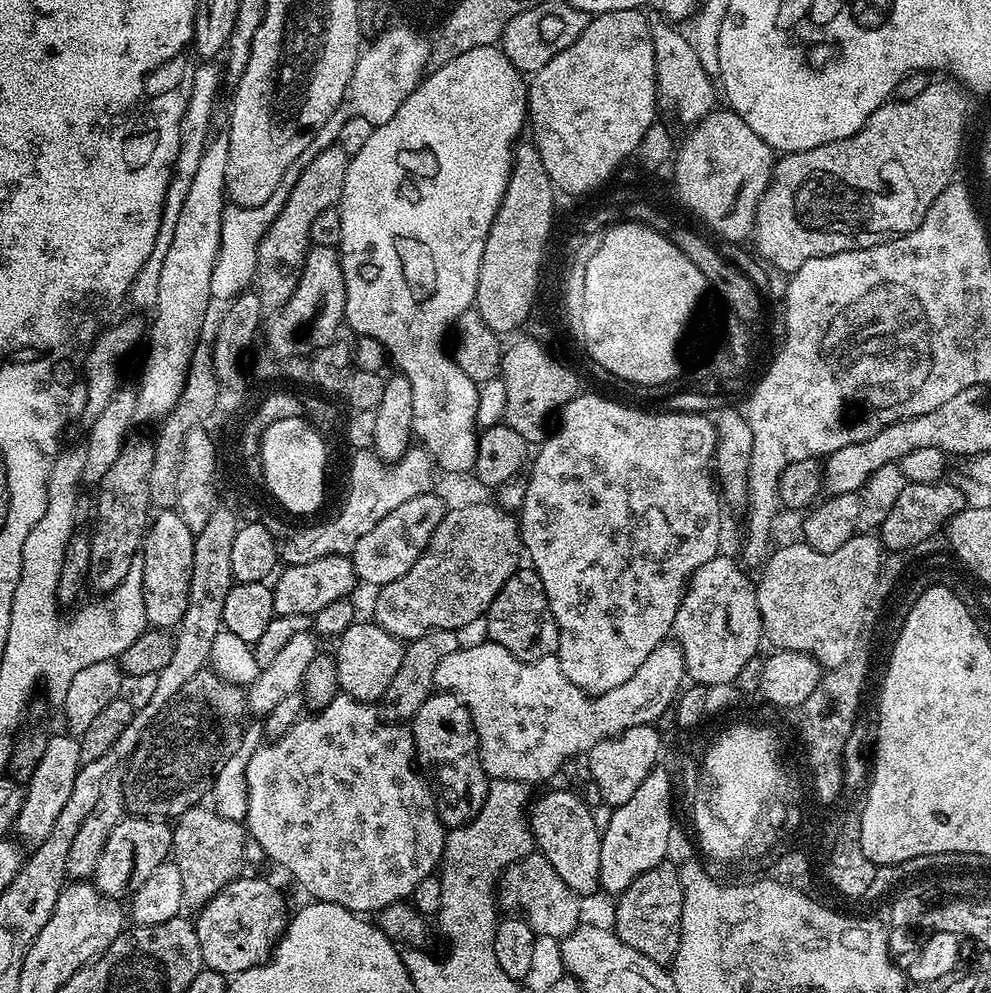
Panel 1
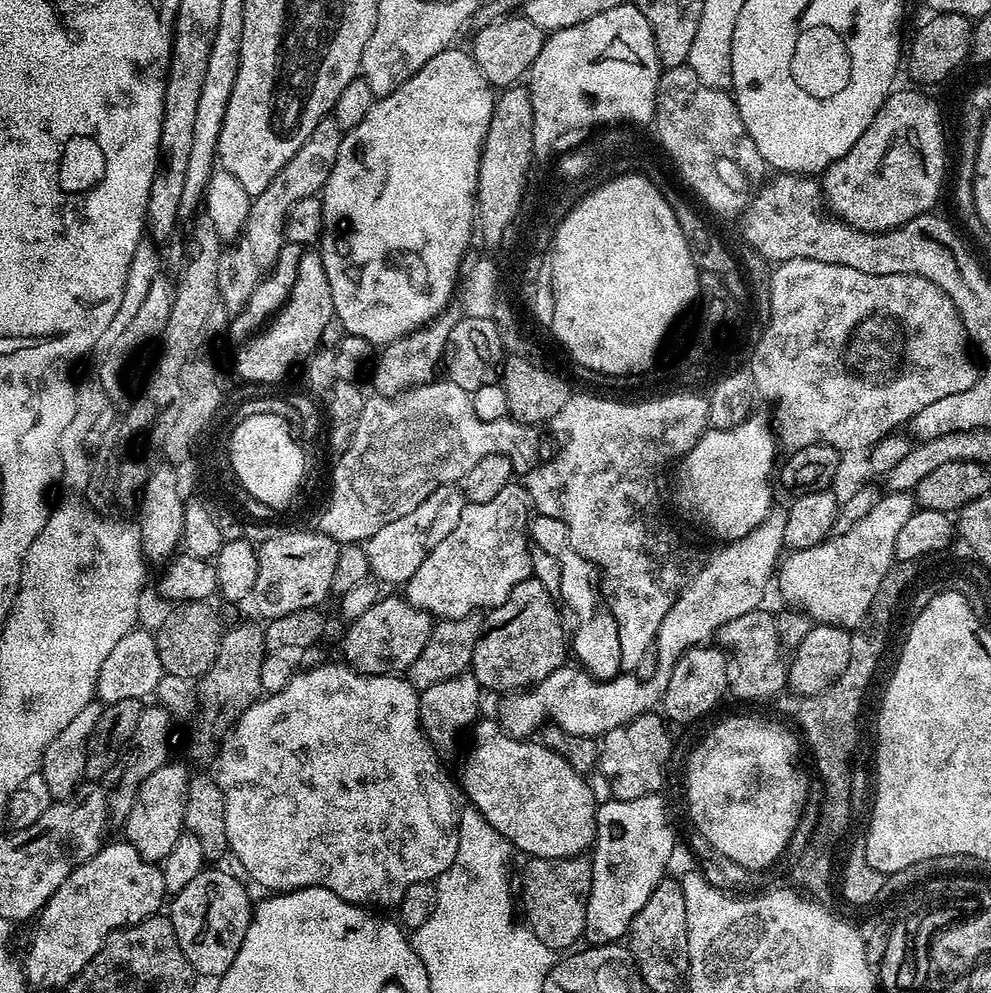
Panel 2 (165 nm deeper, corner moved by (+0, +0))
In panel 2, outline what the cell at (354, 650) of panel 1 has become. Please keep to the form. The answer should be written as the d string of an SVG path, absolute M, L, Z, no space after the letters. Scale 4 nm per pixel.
M381 595L360 618L347 625L342 639L343 663L367 676L407 673L408 667L422 654L422 646L432 633L434 618L428 612L410 606L403 595Z

